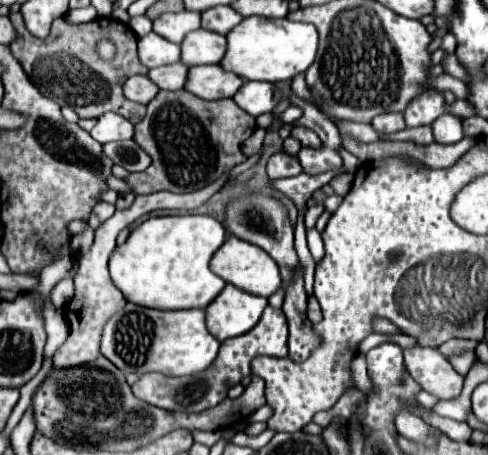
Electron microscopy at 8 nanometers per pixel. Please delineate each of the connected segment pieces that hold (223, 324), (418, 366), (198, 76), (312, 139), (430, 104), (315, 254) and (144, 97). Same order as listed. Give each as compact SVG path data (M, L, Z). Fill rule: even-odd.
M227 284L221 294L205 308L207 330L219 340L235 338L249 332L261 318L267 298L253 296Z
M405 348L405 366L413 380L439 400L451 400L461 394L463 378L445 362L437 348Z
M219 64L213 66L193 66L189 68L185 90L203 100L233 98L243 80L231 72L225 72Z
M297 126L297 128L291 130L291 136L297 138L297 140L301 142L301 146L305 146L305 148L321 148L319 136L317 136L313 130L309 130L309 128Z
M425 92L425 94L421 94L403 112L407 128L433 124L433 120L439 118L445 112L443 106L445 106L445 100L443 100L441 92Z
M315 228L307 230L307 244L312 257L315 258L315 260L321 260L321 258L323 258L323 254L325 253L324 244L321 234L315 230Z
M131 76L123 84L125 98L129 98L133 102L139 102L139 104L149 104L155 98L157 92L159 92L159 88L147 76Z

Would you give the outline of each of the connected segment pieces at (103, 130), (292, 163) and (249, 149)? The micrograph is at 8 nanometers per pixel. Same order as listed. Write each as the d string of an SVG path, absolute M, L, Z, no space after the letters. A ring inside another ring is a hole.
M105 112L91 130L91 136L99 144L107 144L113 140L129 140L133 136L133 124L115 112Z
M278 152L270 157L266 172L269 178L287 178L287 176L297 176L303 170L297 158L291 158L284 152Z
M255 128L255 132L243 142L241 150L245 156L253 156L253 154L259 154L261 152L261 146L263 146L263 140L265 140L265 130L263 128Z

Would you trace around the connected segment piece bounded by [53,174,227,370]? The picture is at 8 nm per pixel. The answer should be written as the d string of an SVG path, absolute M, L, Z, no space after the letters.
M223 174L221 180L205 186L203 190L195 190L191 194L171 194L171 192L155 192L155 194L147 194L147 196L137 196L133 206L127 210L117 210L109 220L105 220L97 230L95 230L95 240L91 244L91 248L83 254L77 256L77 274L73 276L73 284L75 284L75 294L73 300L69 300L69 304L65 306L65 318L69 322L69 336L65 340L65 344L55 352L53 356L53 368L55 370L63 370L63 368L71 368L71 366L85 366L89 362L93 362L95 358L99 358L99 342L101 342L101 334L103 334L103 326L107 322L107 318L111 318L117 310L121 310L127 300L123 298L123 294L115 288L113 280L109 278L109 270L107 270L107 262L111 252L115 250L115 240L117 234L129 226L131 222L139 220L143 214L151 212L151 210L161 210L161 208L169 208L169 210L193 210L199 208L203 202L207 202L217 190L221 190L221 186L225 184L227 174Z

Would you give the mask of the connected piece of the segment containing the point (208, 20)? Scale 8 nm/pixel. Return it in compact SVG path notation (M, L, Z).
M215 6L213 10L205 10L201 14L201 28L225 36L241 20L243 20L243 16L239 12L235 12L231 6Z

